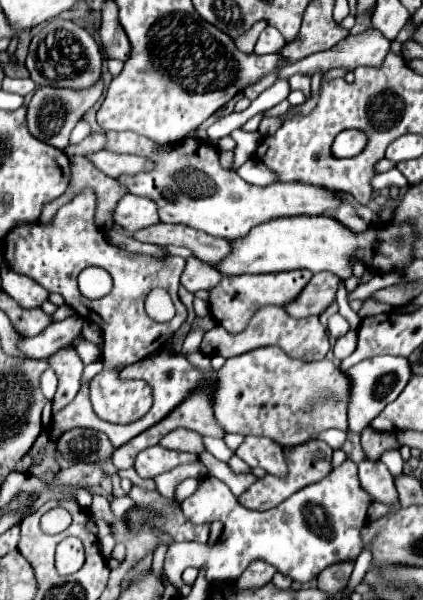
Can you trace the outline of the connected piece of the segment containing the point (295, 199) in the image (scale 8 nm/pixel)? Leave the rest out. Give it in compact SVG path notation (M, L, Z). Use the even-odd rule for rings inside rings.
M110 131L106 133L108 143L106 149L108 151L116 151L116 153L134 153L134 155L142 155L142 157L150 157L156 167L150 173L138 173L138 175L122 175L118 181L122 185L128 187L130 193L134 195L142 195L152 199L158 205L158 213L160 213L160 221L164 223L184 223L188 227L206 231L208 235L214 237L222 237L222 239L242 239L246 237L254 227L268 223L276 217L294 217L294 215L324 215L332 209L338 209L342 205L342 201L338 199L338 195L326 187L320 185L306 185L306 183L272 183L268 187L256 187L246 183L244 179L240 179L234 171L226 171L220 167L218 163L218 151L216 147L208 145L206 141L200 139L190 139L190 141L178 141L174 143L166 153L156 155L154 149L158 147L154 141L136 135L132 131Z

